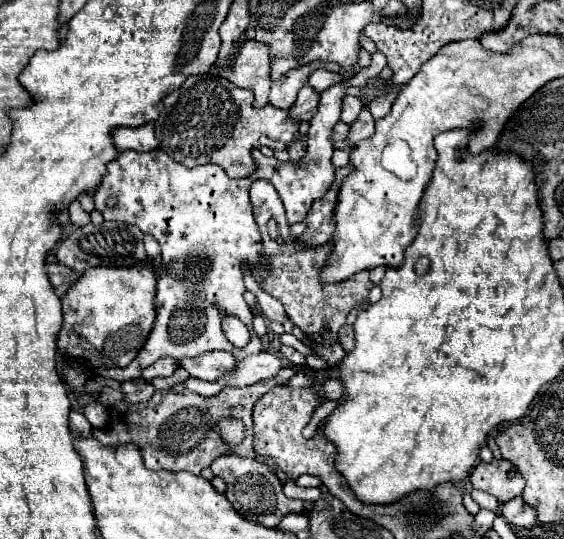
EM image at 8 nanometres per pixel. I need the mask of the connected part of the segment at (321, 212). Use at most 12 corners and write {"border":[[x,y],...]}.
{"border":[[350,165],[336,169],[326,197],[312,203],[296,245],[320,247],[334,233],[334,205]]}

